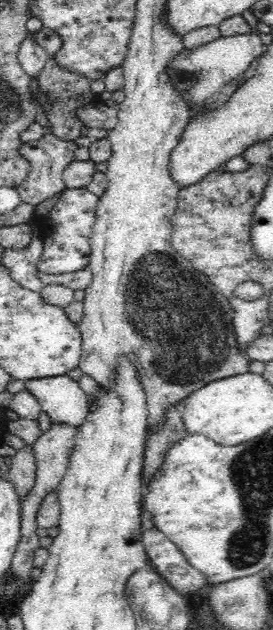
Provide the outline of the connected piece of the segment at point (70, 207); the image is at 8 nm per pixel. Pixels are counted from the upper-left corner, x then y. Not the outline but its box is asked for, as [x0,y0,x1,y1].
[36,187,99,274]

